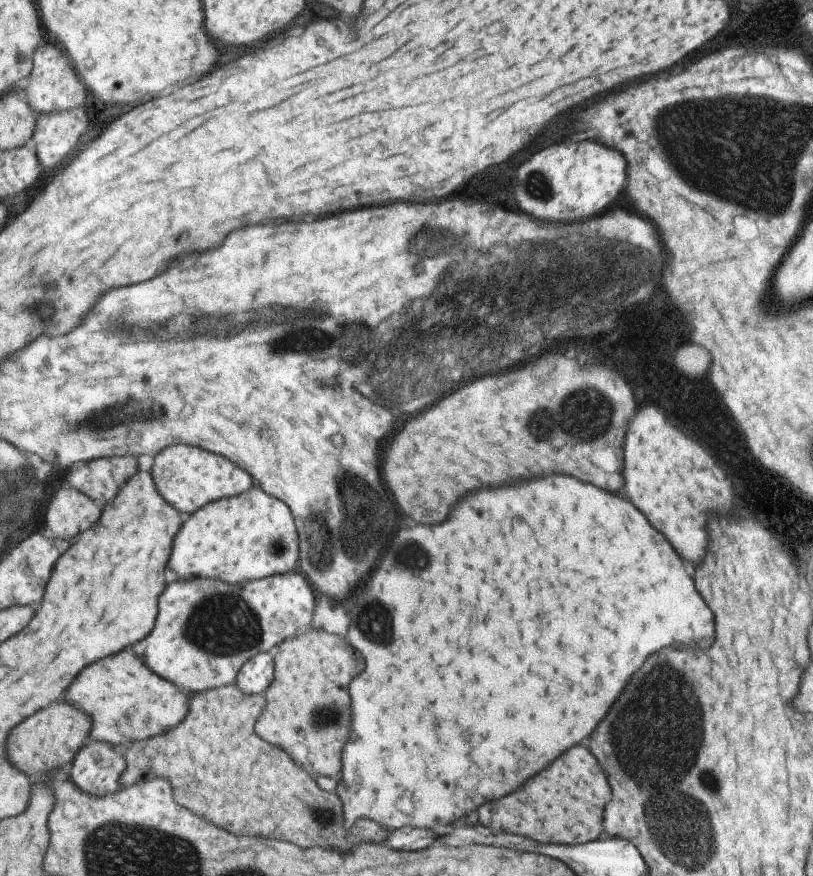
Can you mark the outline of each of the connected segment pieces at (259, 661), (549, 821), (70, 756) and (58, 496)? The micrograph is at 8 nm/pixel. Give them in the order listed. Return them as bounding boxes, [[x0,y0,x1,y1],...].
[[237,652,277,696],[479,746,611,844],[7,702,93,780],[45,486,101,540]]

